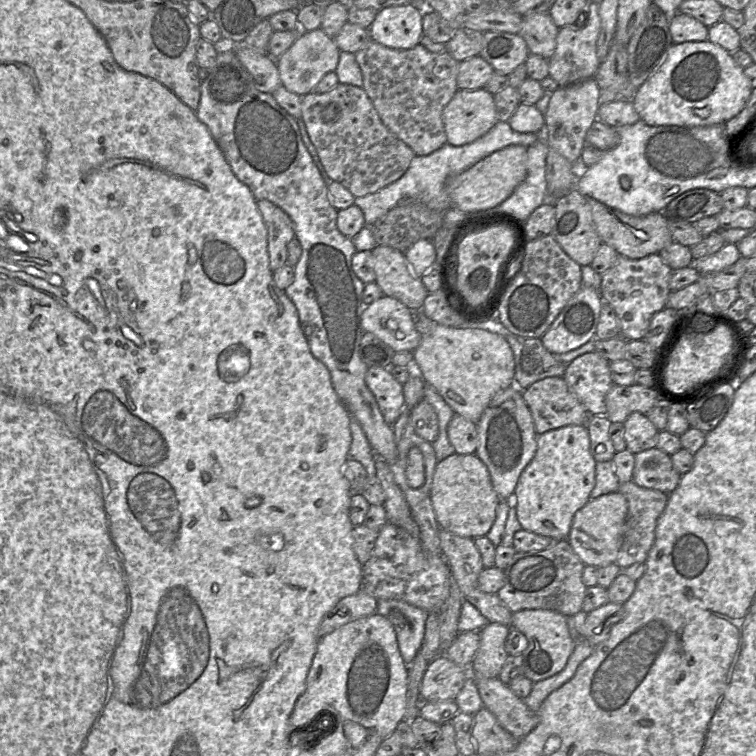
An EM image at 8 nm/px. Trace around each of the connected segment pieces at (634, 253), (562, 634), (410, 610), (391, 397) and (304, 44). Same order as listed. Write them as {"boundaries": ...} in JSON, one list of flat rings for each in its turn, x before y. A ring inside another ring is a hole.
{"boundaries":[[[588,198,595,229,602,243,611,246,619,255,629,259,641,259,650,254,659,254,673,242,669,221,662,212,632,216,613,209,594,198]],[[524,609,512,614,512,628,522,632,528,641,528,646,522,653,523,675,538,682,562,671,574,650,566,616,547,609]],[[377,600,377,613,387,617,394,626,401,656,410,665,422,647,429,613,407,602]],[[369,367,365,382,373,393,385,422,393,425,405,407,403,385,392,376,389,368,381,367]],[[321,28,301,31,295,42,276,61,281,85,300,96,312,91,329,72,335,71,339,62,340,50,334,38]]]}

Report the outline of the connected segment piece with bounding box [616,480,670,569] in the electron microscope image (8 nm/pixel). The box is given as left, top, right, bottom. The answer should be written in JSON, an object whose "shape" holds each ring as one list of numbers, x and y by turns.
{"shape":[[632,480,621,483,619,492,625,496,628,502,624,539,616,559,616,564,624,569,635,563,645,563,654,544,657,521,666,508,670,493,638,486]]}

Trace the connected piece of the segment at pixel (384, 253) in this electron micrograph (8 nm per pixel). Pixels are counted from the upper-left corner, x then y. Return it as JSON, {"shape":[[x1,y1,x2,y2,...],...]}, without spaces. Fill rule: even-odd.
{"shape":[[377,245,371,254,375,282,383,294,399,300,411,311,421,310,429,292,421,279,412,272,404,254,383,245]]}

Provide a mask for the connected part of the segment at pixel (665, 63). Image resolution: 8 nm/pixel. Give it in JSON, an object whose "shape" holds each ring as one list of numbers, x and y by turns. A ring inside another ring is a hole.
{"shape":[[708,39,673,43,661,63,636,92,633,105,640,120,650,126,696,127,724,124,736,116,746,106,752,87,744,68,734,61,731,53]]}

